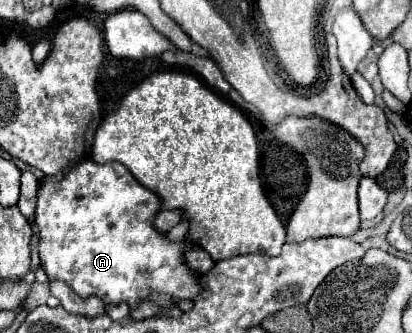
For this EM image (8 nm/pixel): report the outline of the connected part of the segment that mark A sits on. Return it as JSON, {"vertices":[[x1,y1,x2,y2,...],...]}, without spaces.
{"vertices":[[82,159,64,177,66,172,68,171,65,170,55,176,44,176,39,180,39,183,46,181,60,181,60,183,40,185,36,221,32,221,31,226,36,239,40,239,38,243,40,261,44,263,50,281,54,279,66,281,82,299,96,295,104,303,126,301,130,307,136,307,140,301,154,301,162,307,172,307,174,305,172,297,190,301,202,289,202,285,196,279,196,271,192,271,182,261,184,249,190,243,188,241,172,243,168,241,166,233,154,229,152,219,160,209,160,199,156,193,140,185,136,177,122,163,114,161,100,165,92,159]]}

